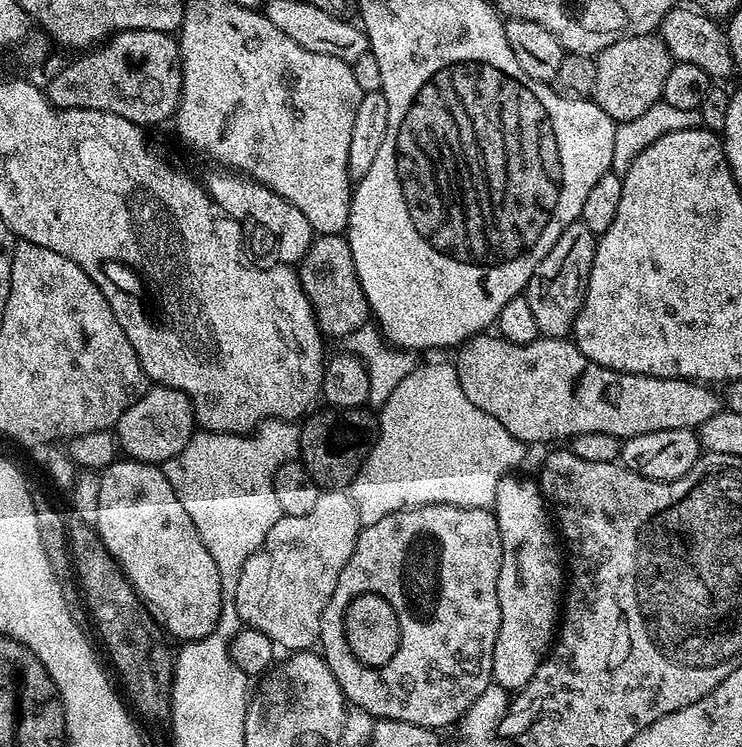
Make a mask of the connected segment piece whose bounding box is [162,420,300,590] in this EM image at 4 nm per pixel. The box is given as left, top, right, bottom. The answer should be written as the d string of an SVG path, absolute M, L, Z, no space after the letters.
M265 420L251 434L197 431L178 455L162 465L164 476L170 486L174 486L174 494L178 494L178 502L182 502L186 514L190 514L190 522L194 522L198 530L198 538L202 538L202 546L206 546L206 550L210 550L210 558L214 558L224 589L234 590L238 586L246 558L250 558L250 554L257 552L266 542L266 534L270 534L270 526L274 526L278 515L274 474L280 465L297 459L299 455L300 424L291 420Z

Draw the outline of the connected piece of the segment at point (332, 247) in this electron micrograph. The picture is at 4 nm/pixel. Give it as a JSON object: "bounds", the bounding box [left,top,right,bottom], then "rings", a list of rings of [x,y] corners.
{"bounds":[298,235,370,338],"rings":[[[317,235],[312,241],[310,250],[306,250],[306,254],[299,262],[298,275],[302,290],[316,315],[316,324],[325,337],[339,336],[339,338],[345,338],[363,324],[369,323],[370,313],[366,294],[362,290],[362,282],[358,282],[358,270],[354,270],[354,254],[350,254],[350,246],[343,235]]]}

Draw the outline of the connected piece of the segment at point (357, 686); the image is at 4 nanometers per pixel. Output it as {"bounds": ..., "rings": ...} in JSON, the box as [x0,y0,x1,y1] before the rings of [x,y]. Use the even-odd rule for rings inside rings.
{"bounds":[319,504,502,730],"rings":[[[427,504],[417,508],[404,508],[400,512],[390,514],[378,522],[361,527],[360,537],[355,542],[353,554],[350,554],[350,562],[340,575],[340,586],[338,598],[333,599],[330,610],[322,614],[320,623],[319,643],[322,647],[323,655],[326,657],[330,670],[334,678],[338,678],[338,686],[344,692],[344,699],[349,705],[361,708],[364,712],[369,712],[376,720],[397,720],[398,722],[414,722],[414,726],[426,726],[443,730],[447,724],[455,725],[457,721],[467,712],[469,706],[486,690],[488,685],[493,683],[492,663],[494,662],[494,642],[498,638],[498,626],[500,625],[500,607],[498,606],[498,570],[502,562],[502,542],[498,534],[498,522],[495,511],[487,508],[463,508],[462,506],[450,506],[449,504]],[[352,592],[384,592],[392,604],[396,604],[396,612],[400,612],[400,624],[404,624],[404,644],[400,644],[400,656],[384,668],[384,672],[368,672],[368,668],[360,668],[352,656],[348,656],[345,649],[343,637],[340,637],[335,630],[332,630],[332,621],[335,614],[345,610],[348,604],[348,596]]]}

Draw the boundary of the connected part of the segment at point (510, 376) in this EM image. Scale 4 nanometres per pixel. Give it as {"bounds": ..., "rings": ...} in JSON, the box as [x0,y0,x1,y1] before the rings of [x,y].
{"bounds":[455,334,726,446],"rings":[[[481,334],[461,344],[455,356],[458,382],[466,398],[470,398],[478,410],[486,410],[490,418],[498,418],[498,422],[502,422],[502,426],[526,446],[548,444],[551,440],[567,441],[578,434],[610,434],[627,438],[654,434],[654,430],[699,430],[702,422],[726,408],[721,393],[716,393],[712,389],[715,387],[707,383],[680,378],[663,380],[657,376],[610,370],[598,366],[598,362],[590,362],[590,358],[586,358],[586,354],[582,354],[582,350],[578,350],[575,342],[568,338],[545,336],[529,344],[512,344],[499,334]]]}

